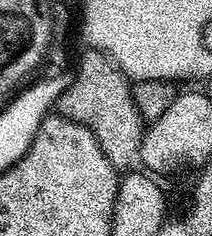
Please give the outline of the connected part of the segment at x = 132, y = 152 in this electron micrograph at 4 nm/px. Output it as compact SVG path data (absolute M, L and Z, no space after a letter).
M92 47L86 50L77 65L77 71L72 74L73 82L55 104L56 112L75 123L83 123L83 127L95 135L99 147L103 147L103 155L107 155L114 169L132 170L141 155L141 142L147 122L141 118L141 112L133 98L130 78L125 76L125 72L101 50Z

